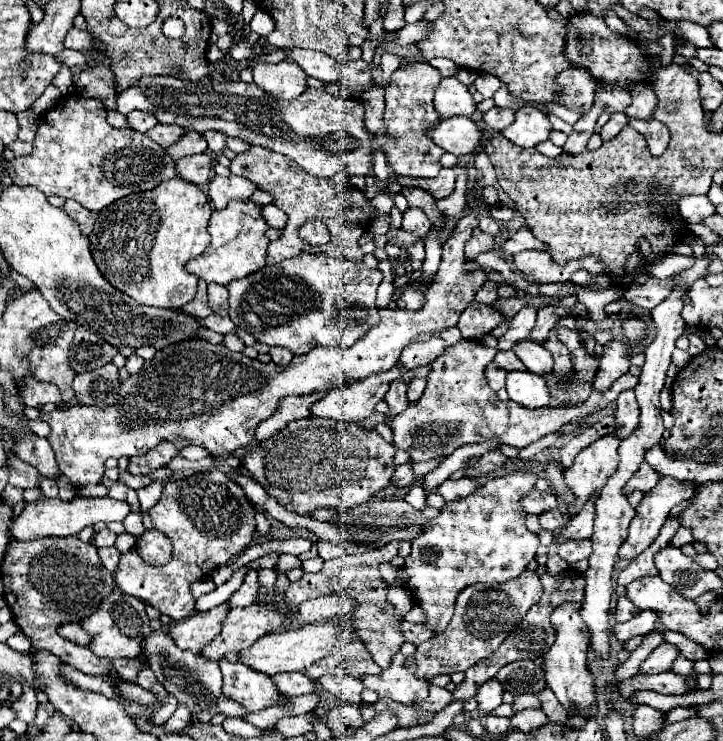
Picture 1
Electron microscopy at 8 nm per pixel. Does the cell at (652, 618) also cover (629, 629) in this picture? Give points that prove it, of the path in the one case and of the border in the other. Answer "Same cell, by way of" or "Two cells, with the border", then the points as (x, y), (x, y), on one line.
Same cell, by way of (640, 627)

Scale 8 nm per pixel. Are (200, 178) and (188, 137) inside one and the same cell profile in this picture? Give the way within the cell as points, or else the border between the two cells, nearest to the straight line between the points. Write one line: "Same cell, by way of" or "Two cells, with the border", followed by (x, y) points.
Two cells, with the border (175, 161), (180, 160), (181, 158), (185, 158), (185, 156), (202, 154), (208, 151)

